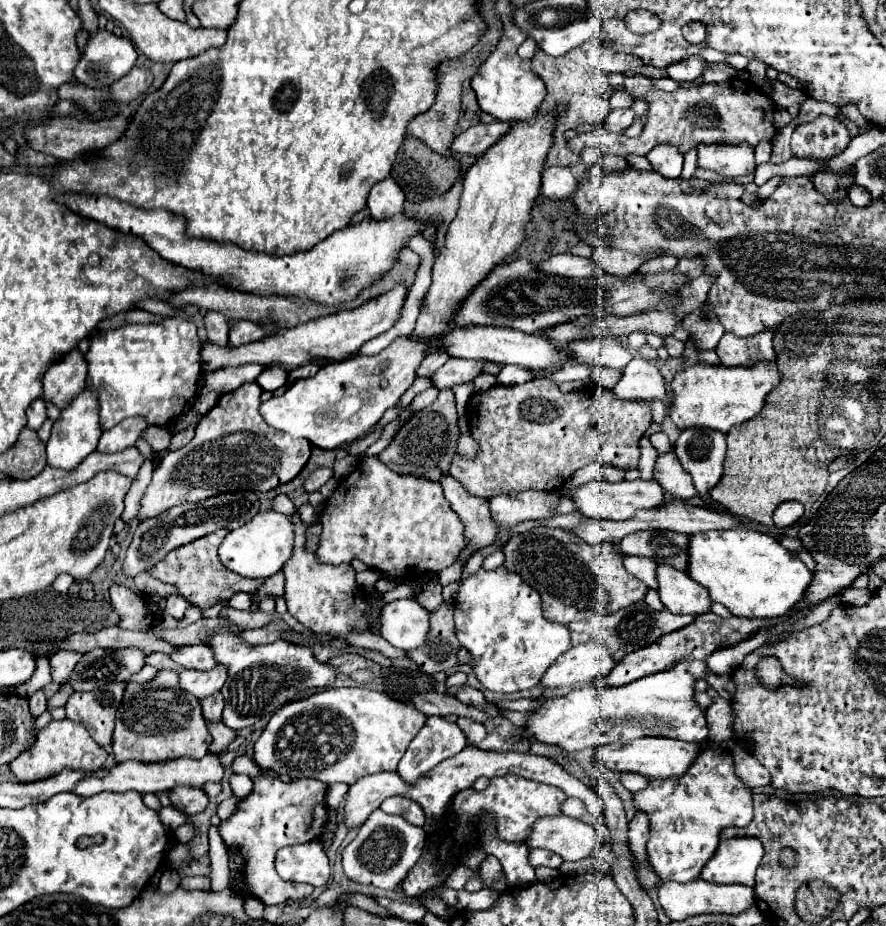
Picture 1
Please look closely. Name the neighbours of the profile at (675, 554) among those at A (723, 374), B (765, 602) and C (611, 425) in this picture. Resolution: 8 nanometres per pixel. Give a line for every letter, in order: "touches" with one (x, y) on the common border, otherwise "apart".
A: apart
B: touches (688, 553)
C: apart

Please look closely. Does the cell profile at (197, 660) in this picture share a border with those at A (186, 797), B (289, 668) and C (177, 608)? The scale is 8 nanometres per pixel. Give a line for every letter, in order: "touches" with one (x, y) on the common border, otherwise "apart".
A: apart
B: touches (212, 653)
C: apart

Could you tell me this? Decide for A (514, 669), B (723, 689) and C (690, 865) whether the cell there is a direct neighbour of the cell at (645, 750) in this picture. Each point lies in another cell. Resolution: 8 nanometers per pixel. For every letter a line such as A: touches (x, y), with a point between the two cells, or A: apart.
A: apart
B: touches (651, 735)
C: touches (684, 772)

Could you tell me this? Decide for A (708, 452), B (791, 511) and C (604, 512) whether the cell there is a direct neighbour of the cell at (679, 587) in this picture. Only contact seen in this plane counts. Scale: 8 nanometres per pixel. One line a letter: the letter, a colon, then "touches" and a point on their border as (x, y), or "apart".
A: apart
B: apart
C: apart

